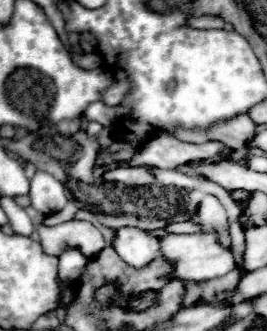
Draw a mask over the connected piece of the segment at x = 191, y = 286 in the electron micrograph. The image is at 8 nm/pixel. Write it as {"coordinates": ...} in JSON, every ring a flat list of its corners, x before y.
{"coordinates":[[195,281,185,283,185,288,186,297,184,299,184,303,182,303,181,309,185,309,186,307,190,307,191,305,195,304,201,295,200,286]]}

